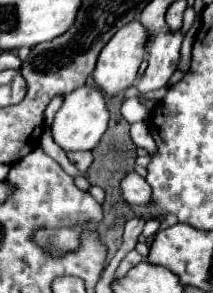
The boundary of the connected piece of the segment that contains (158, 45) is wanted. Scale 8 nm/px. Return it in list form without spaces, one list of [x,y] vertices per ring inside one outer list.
[[[161,31],[153,41],[149,43],[149,67],[143,75],[143,79],[137,81],[137,89],[141,93],[163,89],[169,81],[169,77],[177,71],[179,59],[181,59],[181,33],[169,33]]]

